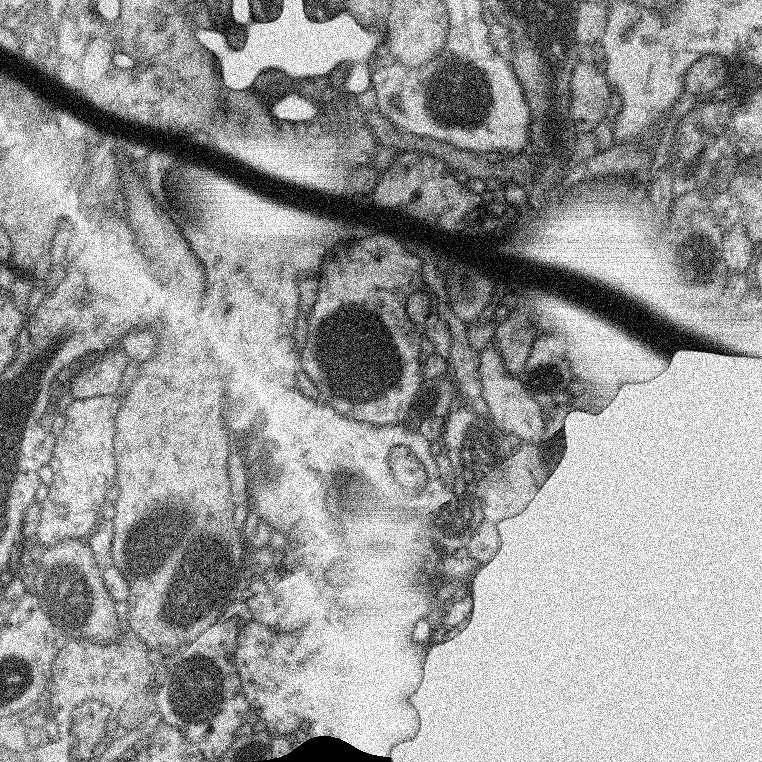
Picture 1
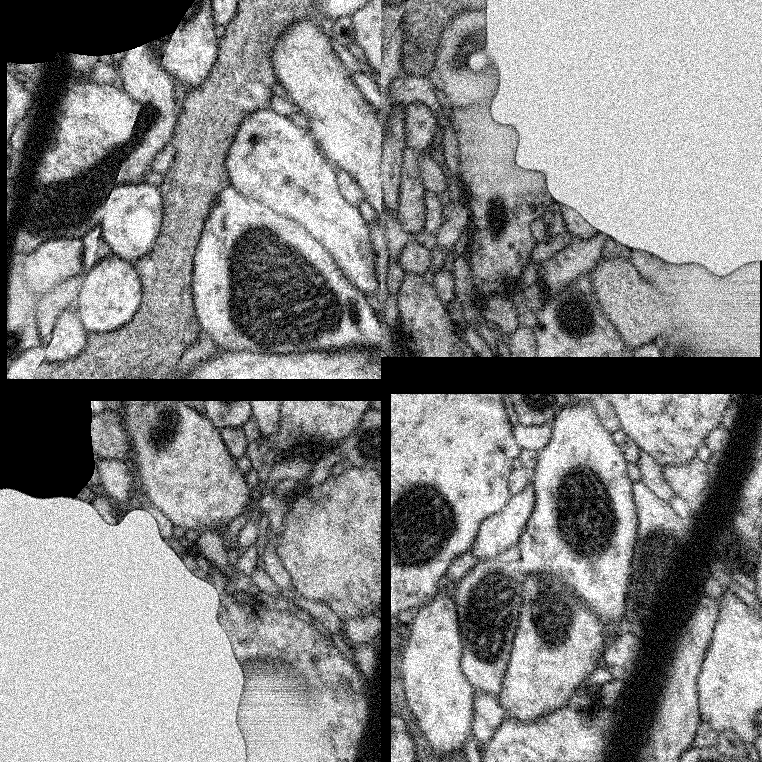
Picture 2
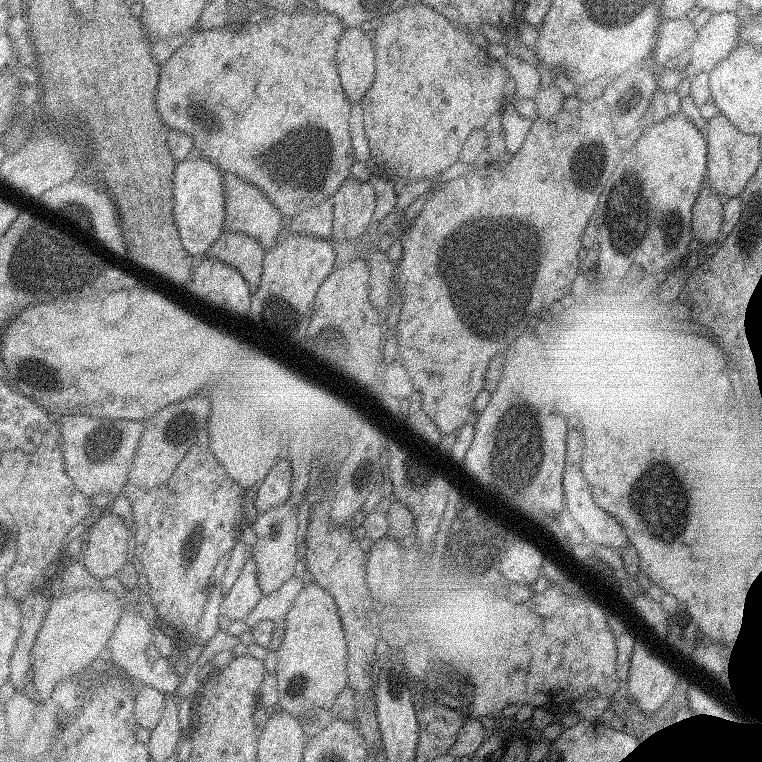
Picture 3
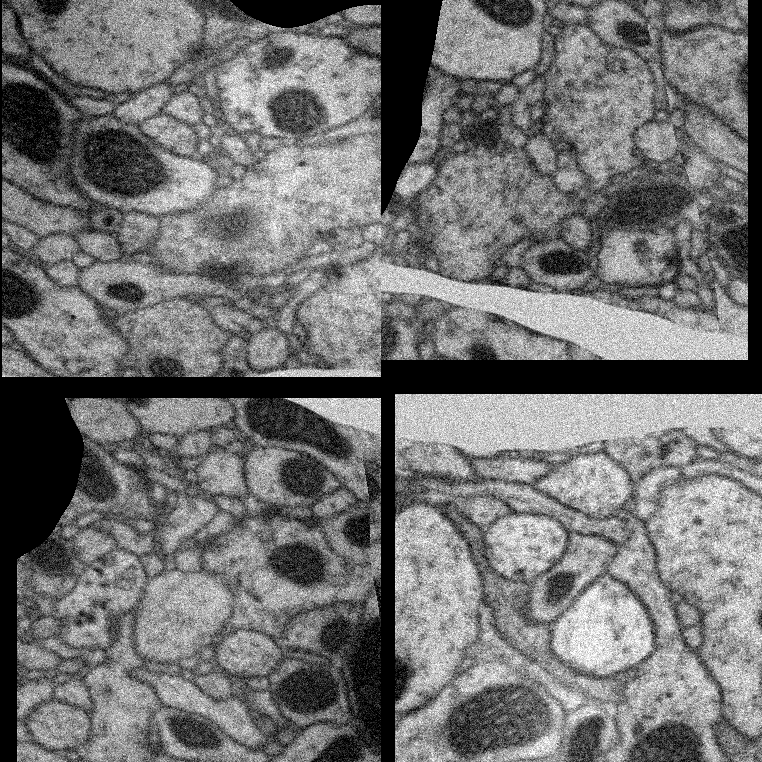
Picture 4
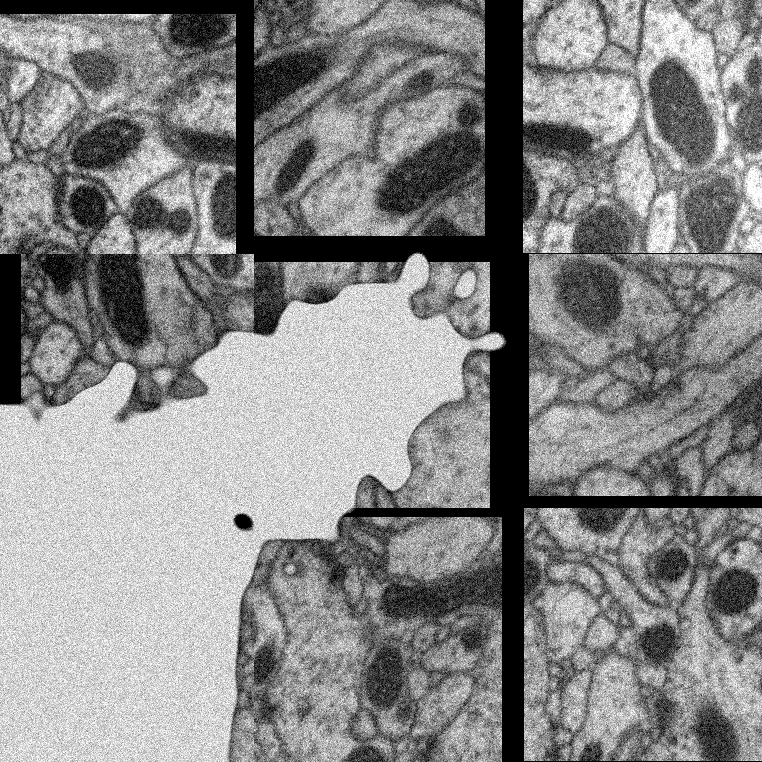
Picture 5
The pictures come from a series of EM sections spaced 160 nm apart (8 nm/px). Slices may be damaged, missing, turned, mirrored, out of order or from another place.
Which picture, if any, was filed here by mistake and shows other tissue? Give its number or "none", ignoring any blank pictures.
1

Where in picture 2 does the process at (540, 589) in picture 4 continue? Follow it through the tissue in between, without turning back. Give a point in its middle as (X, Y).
(57, 300)

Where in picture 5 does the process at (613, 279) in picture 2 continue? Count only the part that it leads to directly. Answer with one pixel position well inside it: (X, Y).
(437, 549)

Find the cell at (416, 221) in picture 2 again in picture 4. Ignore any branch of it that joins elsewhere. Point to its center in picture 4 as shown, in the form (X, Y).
(277, 476)

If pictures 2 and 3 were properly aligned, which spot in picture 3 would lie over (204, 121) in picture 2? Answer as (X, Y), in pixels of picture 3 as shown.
(139, 107)

